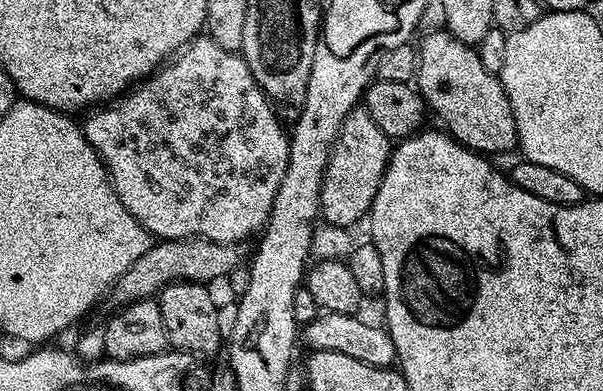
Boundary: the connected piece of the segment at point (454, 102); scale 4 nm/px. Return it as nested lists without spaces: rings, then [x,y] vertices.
[[[447,30],[428,32],[422,38],[424,40],[417,44],[418,68],[413,80],[428,109],[447,123],[446,131],[460,144],[480,154],[514,149],[519,135],[498,75],[485,70],[472,45],[459,41]]]

